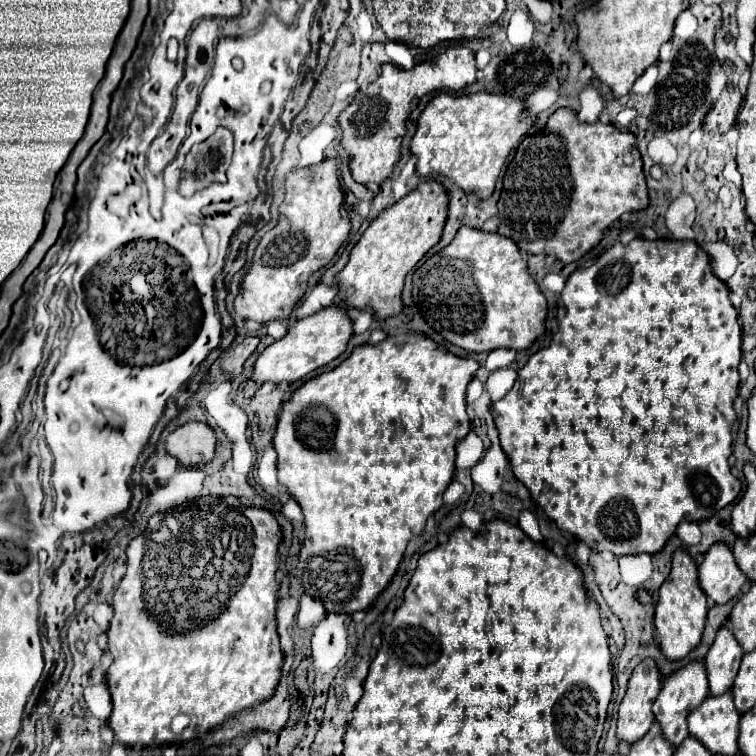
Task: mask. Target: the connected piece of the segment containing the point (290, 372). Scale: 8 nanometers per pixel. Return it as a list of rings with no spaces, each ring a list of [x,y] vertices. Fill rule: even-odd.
[[[333,304],[329,308],[323,308],[319,312],[315,312],[313,316],[307,316],[303,320],[297,320],[289,330],[287,334],[269,344],[255,360],[255,366],[253,366],[253,374],[251,374],[251,380],[255,384],[265,384],[265,382],[273,382],[273,384],[281,384],[281,382],[295,382],[303,376],[307,376],[309,372],[317,370],[319,366],[325,366],[329,364],[333,358],[337,358],[349,338],[351,338],[353,330],[351,330],[351,320],[349,316],[345,314],[345,310],[339,308],[339,304]]]

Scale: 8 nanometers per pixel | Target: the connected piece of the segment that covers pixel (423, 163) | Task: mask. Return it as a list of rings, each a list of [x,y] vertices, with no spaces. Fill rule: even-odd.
[[[477,92],[471,96],[435,96],[421,112],[409,150],[415,156],[415,172],[423,178],[445,176],[459,186],[465,196],[487,200],[495,190],[495,180],[527,130],[533,118],[525,116],[523,100]]]

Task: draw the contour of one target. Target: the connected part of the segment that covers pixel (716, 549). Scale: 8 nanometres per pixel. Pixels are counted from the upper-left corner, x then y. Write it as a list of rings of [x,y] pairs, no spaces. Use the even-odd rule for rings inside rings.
[[[713,544],[699,566],[699,584],[715,604],[725,604],[735,598],[745,586],[747,576],[737,566],[727,544]]]

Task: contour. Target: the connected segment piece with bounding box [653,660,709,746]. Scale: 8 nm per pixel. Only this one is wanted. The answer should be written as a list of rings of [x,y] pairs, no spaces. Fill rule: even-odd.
[[[693,660],[687,666],[679,668],[677,672],[673,672],[673,674],[669,674],[669,676],[663,678],[661,692],[659,692],[657,700],[653,702],[653,714],[655,714],[657,722],[661,724],[665,738],[673,746],[681,744],[689,736],[685,720],[687,720],[689,712],[693,708],[697,708],[697,704],[701,704],[701,700],[705,700],[707,694],[709,694],[709,684],[707,684],[707,668],[705,668],[703,660]]]

